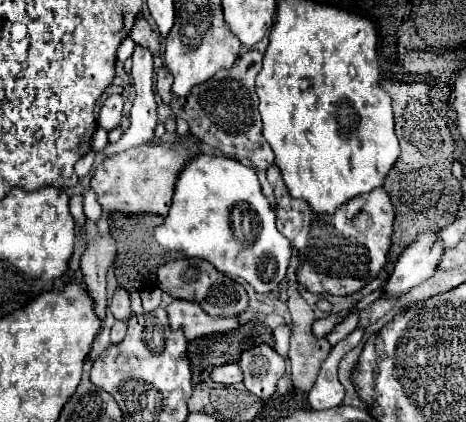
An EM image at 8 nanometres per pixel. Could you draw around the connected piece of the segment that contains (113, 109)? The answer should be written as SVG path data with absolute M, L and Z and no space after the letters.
M112 94L102 110L100 110L100 118L98 118L98 124L104 128L104 130L114 130L118 124L120 124L120 116L122 116L122 96L120 94Z

